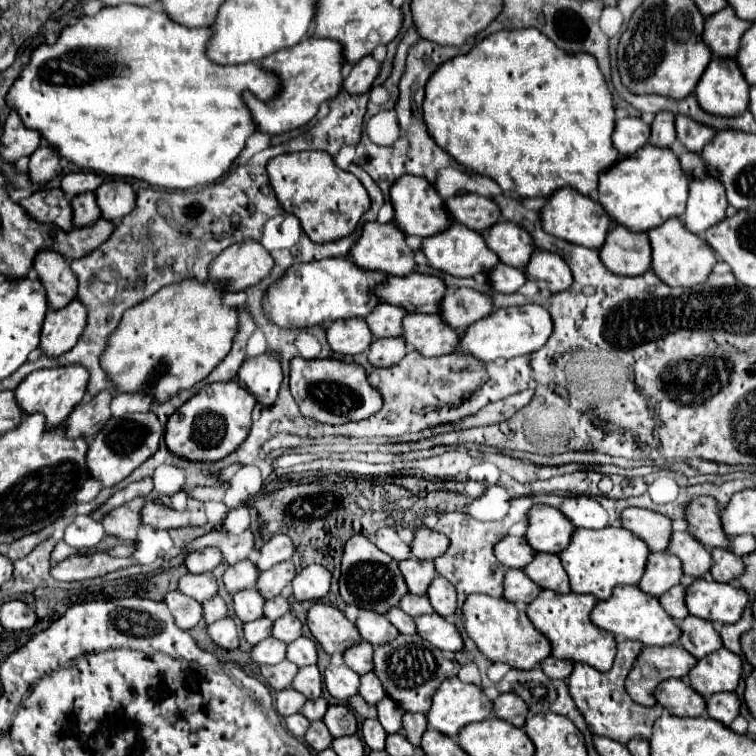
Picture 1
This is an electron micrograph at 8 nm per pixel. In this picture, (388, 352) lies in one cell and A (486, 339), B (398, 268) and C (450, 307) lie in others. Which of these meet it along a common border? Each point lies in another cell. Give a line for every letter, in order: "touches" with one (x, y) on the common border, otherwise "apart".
A: apart
B: apart
C: apart

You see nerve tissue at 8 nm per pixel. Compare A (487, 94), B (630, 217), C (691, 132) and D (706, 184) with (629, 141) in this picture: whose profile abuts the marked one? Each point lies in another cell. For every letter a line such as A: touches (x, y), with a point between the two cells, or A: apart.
A: touches (612, 142)
B: touches (634, 152)
C: apart
D: apart

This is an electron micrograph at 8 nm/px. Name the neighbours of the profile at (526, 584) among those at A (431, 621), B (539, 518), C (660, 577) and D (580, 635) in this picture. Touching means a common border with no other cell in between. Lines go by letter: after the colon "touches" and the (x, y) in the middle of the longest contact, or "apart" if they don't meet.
A: apart
B: apart
C: apart
D: touches (533, 599)

